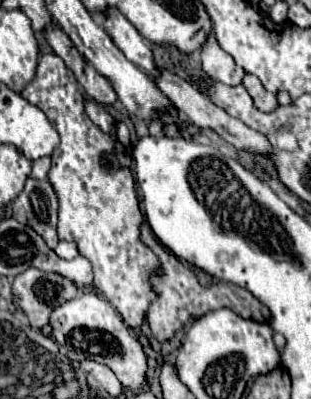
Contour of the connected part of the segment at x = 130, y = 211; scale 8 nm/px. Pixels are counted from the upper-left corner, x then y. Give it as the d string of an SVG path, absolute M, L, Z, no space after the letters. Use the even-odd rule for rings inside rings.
M55 53L41 55L35 79L21 91L21 97L25 97L35 107L39 107L61 137L59 147L53 151L53 165L49 171L49 181L51 181L51 185L57 193L57 199L59 199L59 223L57 223L59 239L67 239L67 241L73 239L77 243L79 253L93 263L95 289L109 299L109 303L117 309L117 313L123 317L123 321L129 327L137 329L143 323L149 301L153 301L153 297L155 297L155 293L149 285L149 271L157 267L157 257L149 247L145 247L139 241L139 225L143 223L143 217L139 211L139 201L137 201L132 172L129 171L129 167L121 167L121 169L113 167L111 157L115 153L115 141L109 133L103 133L85 115L79 83L73 77L73 73L65 65L61 65L61 57L57 57ZM101 155L109 157L107 165L101 163Z

